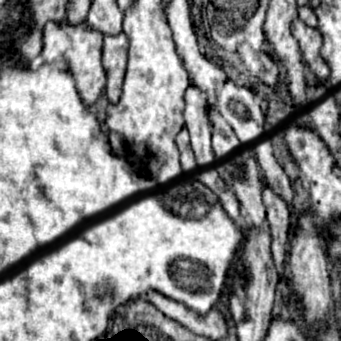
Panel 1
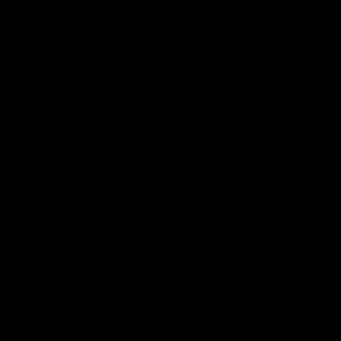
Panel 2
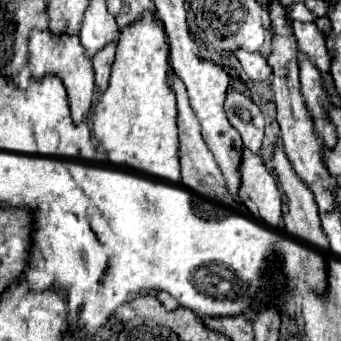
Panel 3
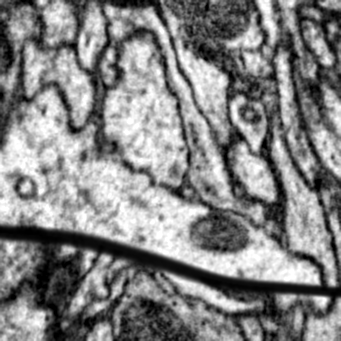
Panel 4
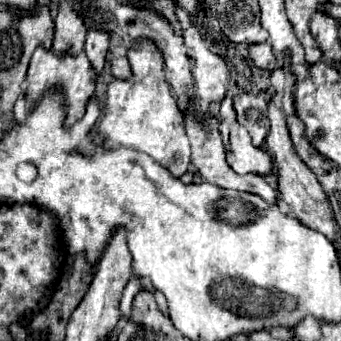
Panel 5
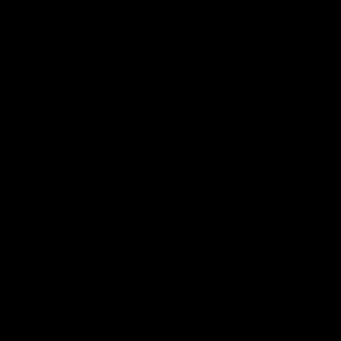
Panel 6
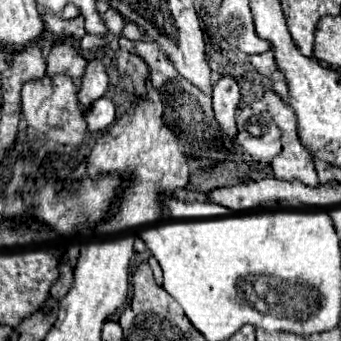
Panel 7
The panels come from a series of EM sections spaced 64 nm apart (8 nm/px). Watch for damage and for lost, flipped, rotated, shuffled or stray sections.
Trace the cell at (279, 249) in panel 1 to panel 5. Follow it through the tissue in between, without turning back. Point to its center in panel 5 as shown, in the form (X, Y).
(245, 160)

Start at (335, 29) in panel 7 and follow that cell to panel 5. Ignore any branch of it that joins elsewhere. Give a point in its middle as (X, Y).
(323, 28)

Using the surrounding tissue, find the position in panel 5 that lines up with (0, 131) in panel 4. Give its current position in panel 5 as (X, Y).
(1, 120)

